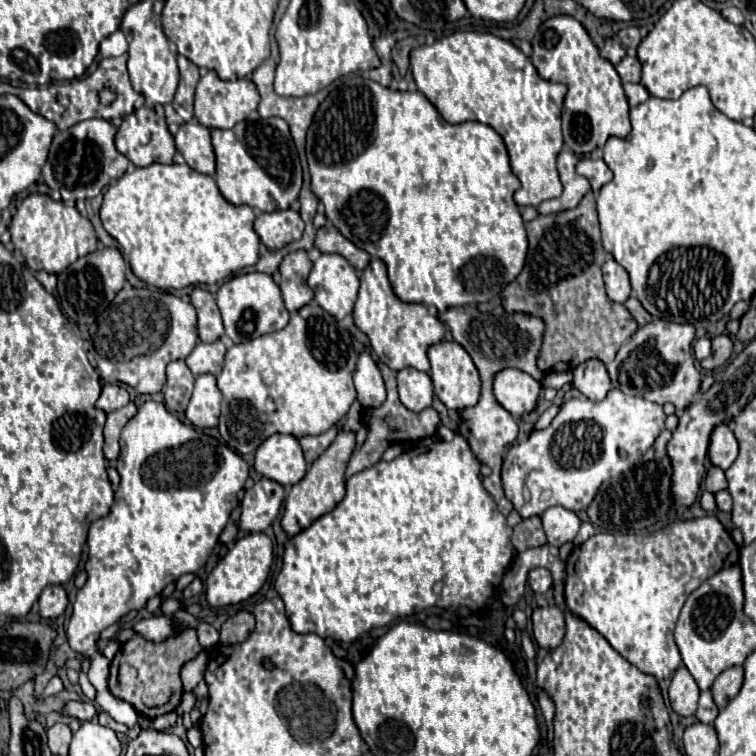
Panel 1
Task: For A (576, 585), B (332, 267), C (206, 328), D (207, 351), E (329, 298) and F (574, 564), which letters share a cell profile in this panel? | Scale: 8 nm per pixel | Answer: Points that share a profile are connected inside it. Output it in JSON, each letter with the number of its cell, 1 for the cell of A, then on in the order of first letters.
{"A":1,"B":2,"C":3,"D":4,"E":2,"F":1}

